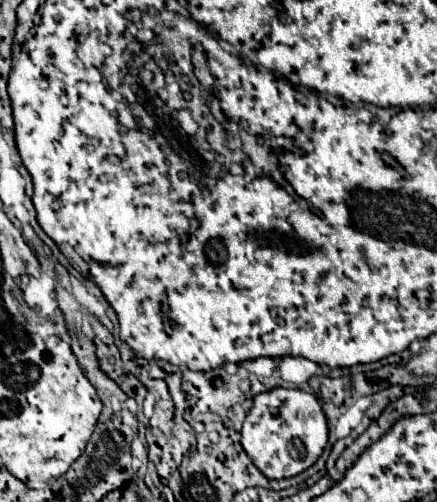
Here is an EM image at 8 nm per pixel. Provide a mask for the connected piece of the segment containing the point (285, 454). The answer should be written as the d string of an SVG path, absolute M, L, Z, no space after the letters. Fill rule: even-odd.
M273 388L269 392L261 392L253 398L253 408L249 410L243 430L241 430L241 444L247 452L247 456L253 460L253 464L267 476L267 478L289 478L303 470L307 470L315 460L321 456L325 444L327 444L327 420L321 410L321 404L317 398L309 392L303 392L299 388Z

